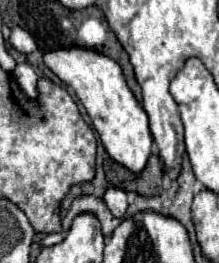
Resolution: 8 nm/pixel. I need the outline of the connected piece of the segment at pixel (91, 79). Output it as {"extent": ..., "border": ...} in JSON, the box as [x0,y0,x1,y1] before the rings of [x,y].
{"extent":[43,46,153,172],"border":[[[83,46],[45,50],[43,62],[53,74],[57,74],[77,94],[87,114],[91,116],[93,126],[99,132],[107,154],[119,164],[123,164],[125,168],[133,172],[141,172],[151,154],[153,136],[149,130],[147,112],[129,90],[121,66],[113,58]]]}

